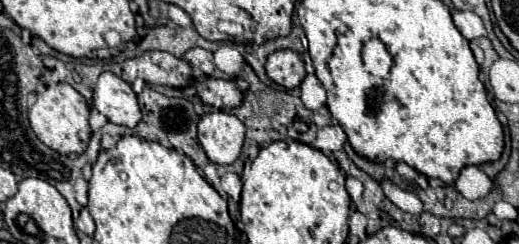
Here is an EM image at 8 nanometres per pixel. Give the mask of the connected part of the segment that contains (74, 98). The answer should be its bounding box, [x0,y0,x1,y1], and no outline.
[29,83,91,155]

